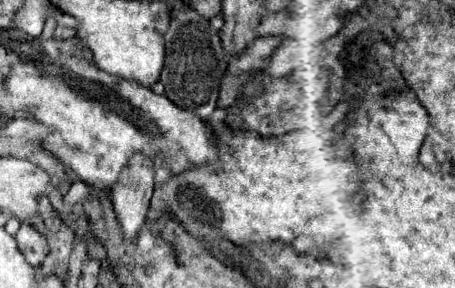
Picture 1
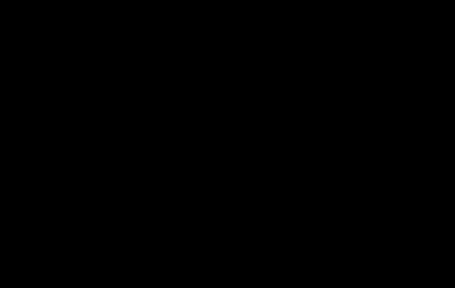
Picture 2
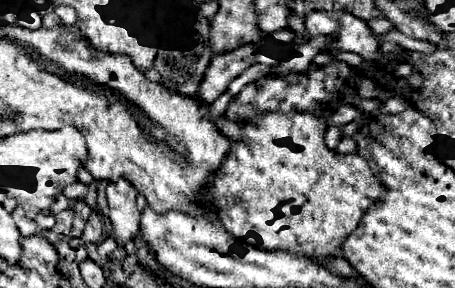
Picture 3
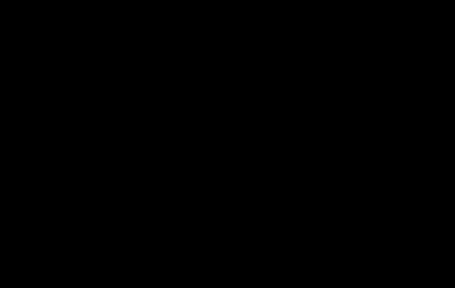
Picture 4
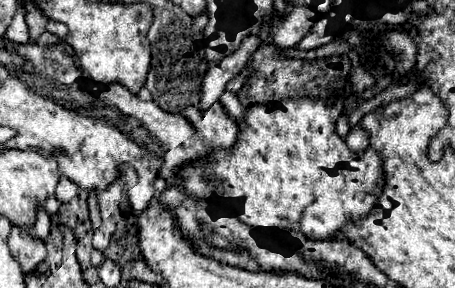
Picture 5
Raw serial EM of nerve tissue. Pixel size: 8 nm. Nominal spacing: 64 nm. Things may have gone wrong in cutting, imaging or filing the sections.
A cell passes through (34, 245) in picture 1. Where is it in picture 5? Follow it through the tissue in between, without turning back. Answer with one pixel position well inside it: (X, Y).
(29, 255)

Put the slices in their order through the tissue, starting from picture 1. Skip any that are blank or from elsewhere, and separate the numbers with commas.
1, 5, 3

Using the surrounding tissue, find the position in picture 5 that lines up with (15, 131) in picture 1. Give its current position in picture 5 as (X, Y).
(2, 137)

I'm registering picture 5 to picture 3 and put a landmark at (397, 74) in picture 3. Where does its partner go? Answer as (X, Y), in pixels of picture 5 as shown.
(408, 53)

